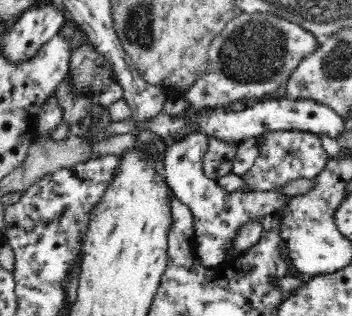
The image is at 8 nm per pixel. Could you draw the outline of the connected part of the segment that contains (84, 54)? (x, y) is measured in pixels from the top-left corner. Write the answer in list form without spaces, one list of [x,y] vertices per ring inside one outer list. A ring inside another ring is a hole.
[[[87,37],[79,43],[69,55],[69,71],[66,79],[70,91],[82,97],[96,99],[109,91],[113,83],[117,83],[117,72],[113,62],[99,52]]]

